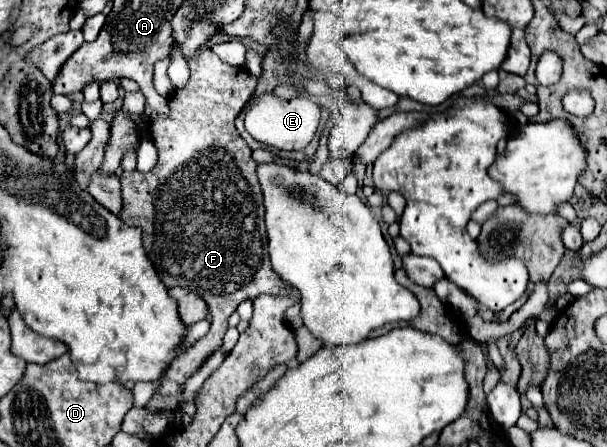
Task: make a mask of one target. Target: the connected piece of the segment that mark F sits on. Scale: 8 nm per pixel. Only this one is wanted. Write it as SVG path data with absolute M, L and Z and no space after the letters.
M211 50L199 52L189 60L191 80L177 92L171 100L171 118L151 124L151 136L159 152L157 166L143 174L137 170L121 174L121 194L123 208L119 218L129 226L139 226L143 230L143 246L149 260L153 262L161 282L167 288L183 286L199 294L211 312L211 330L207 336L197 340L187 352L171 362L163 386L149 400L149 410L177 410L181 404L181 384L189 378L201 362L221 346L223 334L227 330L227 318L235 312L239 302L255 300L259 294L277 296L283 292L283 280L271 270L269 252L267 252L267 232L265 232L265 206L263 192L257 180L257 162L251 156L251 150L237 134L233 120L251 100L257 88L257 78L253 78L245 68L235 68L225 62Z

